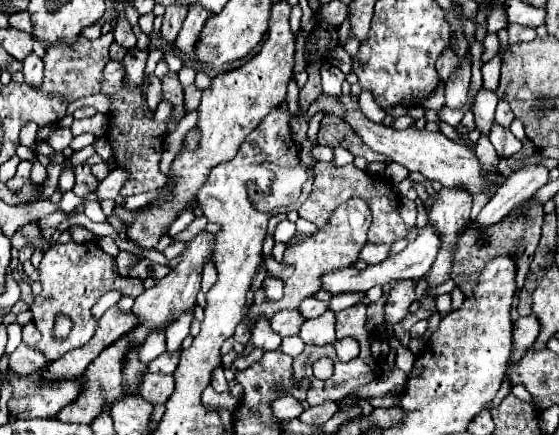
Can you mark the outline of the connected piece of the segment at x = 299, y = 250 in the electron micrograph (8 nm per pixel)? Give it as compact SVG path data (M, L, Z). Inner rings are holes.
M350 198L348 202L344 202L342 206L336 208L336 212L332 214L330 222L326 228L318 230L314 236L310 238L298 238L296 246L288 246L284 252L284 262L286 264L294 264L294 274L284 282L284 296L280 300L266 300L264 292L258 290L254 294L254 304L250 306L250 328L256 322L258 314L264 314L266 318L270 318L274 312L284 310L284 308L298 308L298 304L316 294L320 290L320 276L324 272L330 272L334 268L344 268L344 266L352 266L360 248L366 244L366 230L370 226L372 218L370 218L370 210L364 204L364 200L360 198Z

